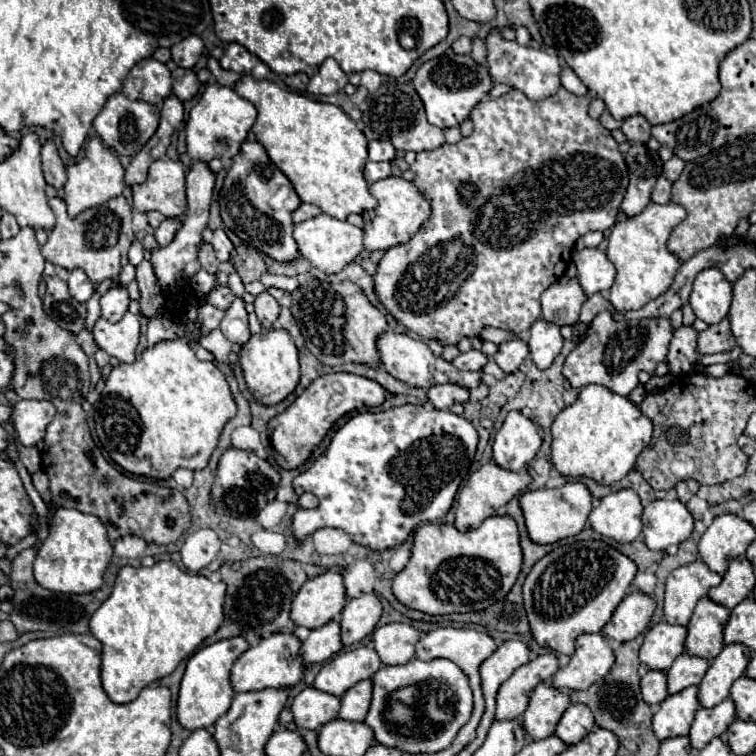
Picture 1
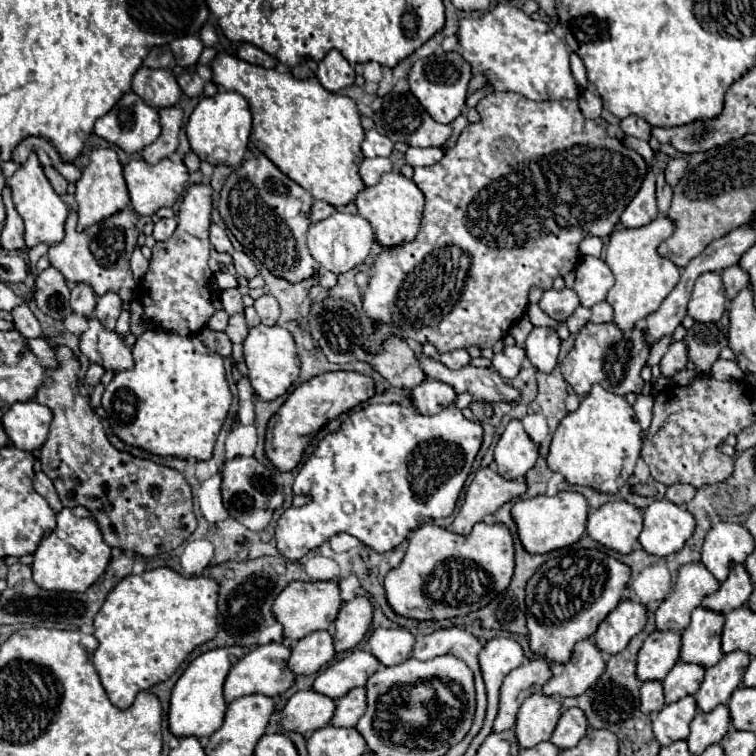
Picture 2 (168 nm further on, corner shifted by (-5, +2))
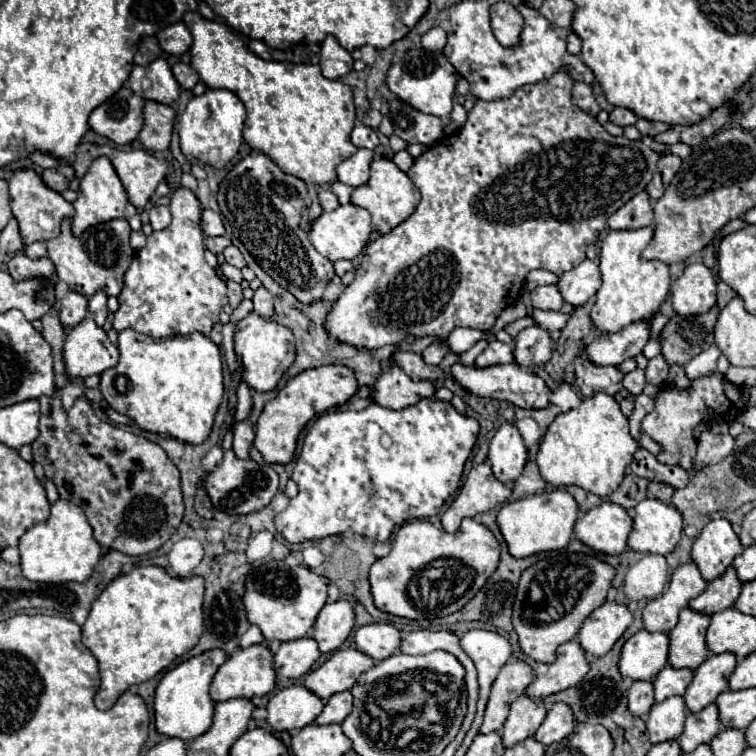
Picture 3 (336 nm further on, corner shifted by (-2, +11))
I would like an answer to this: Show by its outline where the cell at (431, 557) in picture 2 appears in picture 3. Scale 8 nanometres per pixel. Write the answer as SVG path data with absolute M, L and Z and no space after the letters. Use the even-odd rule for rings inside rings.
M465 518L461 528L455 534L449 534L443 528L437 528L429 520L411 520L395 532L391 552L385 558L379 558L371 566L369 582L371 582L375 606L383 612L403 616L403 618L413 618L413 620L449 616L461 610L483 588L487 578L499 566L499 552L501 552L501 546L493 536L493 532L485 524L475 522L473 518Z

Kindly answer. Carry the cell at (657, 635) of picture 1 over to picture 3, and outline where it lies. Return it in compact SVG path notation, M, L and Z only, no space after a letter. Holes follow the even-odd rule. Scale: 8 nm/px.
M641 630L625 642L619 660L619 672L621 676L629 676L633 680L653 680L667 664L667 656L669 634Z

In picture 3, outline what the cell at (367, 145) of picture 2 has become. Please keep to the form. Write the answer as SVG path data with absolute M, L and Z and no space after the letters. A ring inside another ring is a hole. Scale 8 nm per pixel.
M357 124L355 130L351 132L351 142L357 146L357 148L369 148L369 150L375 150L379 146L379 136L373 128L367 128L363 124Z

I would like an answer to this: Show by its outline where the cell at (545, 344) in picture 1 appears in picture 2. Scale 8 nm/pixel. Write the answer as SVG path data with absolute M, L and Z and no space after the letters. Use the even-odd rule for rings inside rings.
M534 327L524 343L528 361L542 373L550 373L558 363L560 337L550 327Z

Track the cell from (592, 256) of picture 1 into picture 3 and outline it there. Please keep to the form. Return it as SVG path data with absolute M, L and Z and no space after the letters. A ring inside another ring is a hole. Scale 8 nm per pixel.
M585 258L573 270L561 274L557 288L563 294L565 302L569 302L571 306L583 306L595 296L595 292L599 290L599 284L601 284L599 260Z

